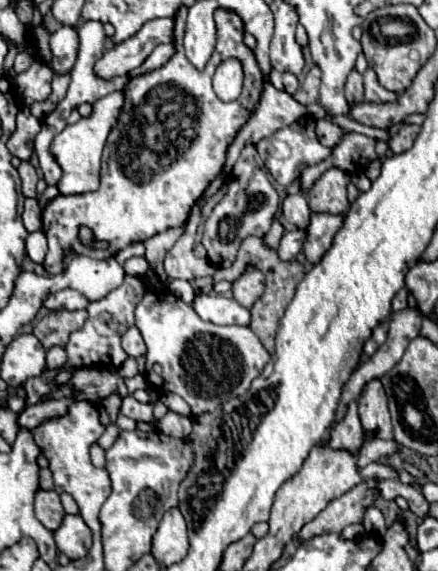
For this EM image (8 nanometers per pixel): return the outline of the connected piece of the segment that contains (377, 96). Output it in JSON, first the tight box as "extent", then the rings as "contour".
{"extent":[362,69,396,103],"contour":[[[366,69],[366,73],[362,77],[364,77],[364,99],[366,101],[370,101],[370,103],[392,103],[396,99],[396,93],[386,91],[378,83],[376,73],[372,69]]]}

